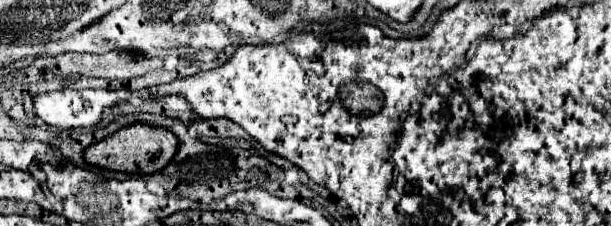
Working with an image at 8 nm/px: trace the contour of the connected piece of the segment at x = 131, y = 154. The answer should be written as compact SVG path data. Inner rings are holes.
M136 122L128 128L122 128L120 132L104 138L102 142L90 144L84 150L84 160L92 166L104 168L104 170L116 170L116 172L130 172L130 174L154 174L162 170L172 156L178 150L178 138L164 128L144 126L142 122Z

